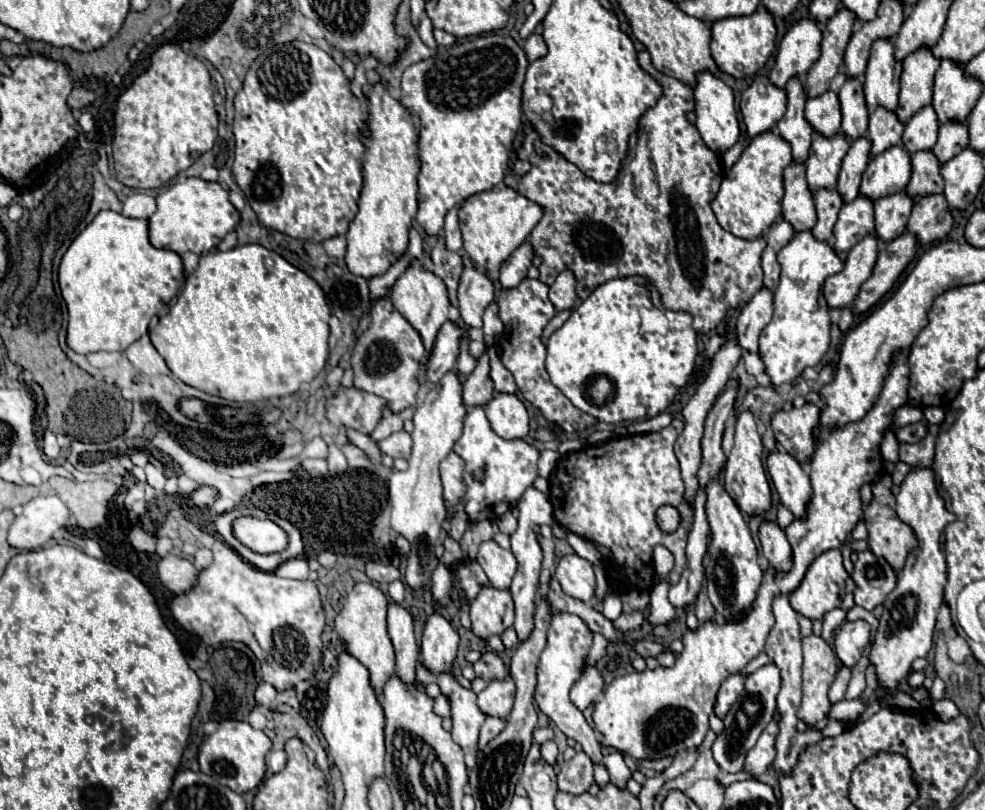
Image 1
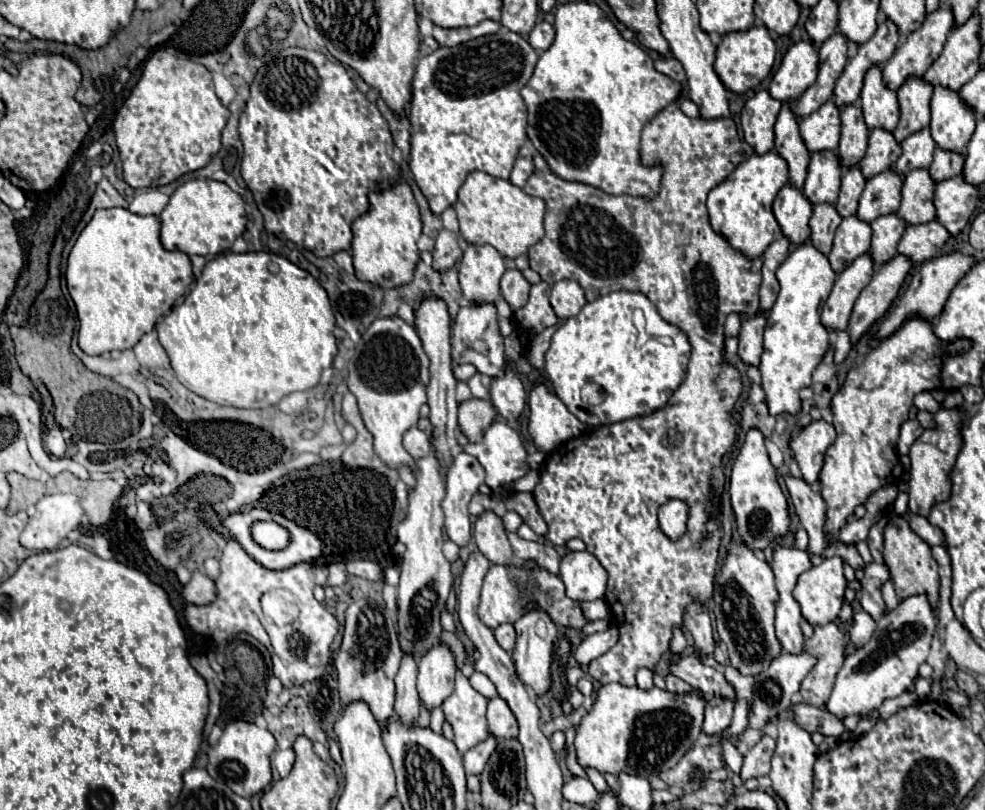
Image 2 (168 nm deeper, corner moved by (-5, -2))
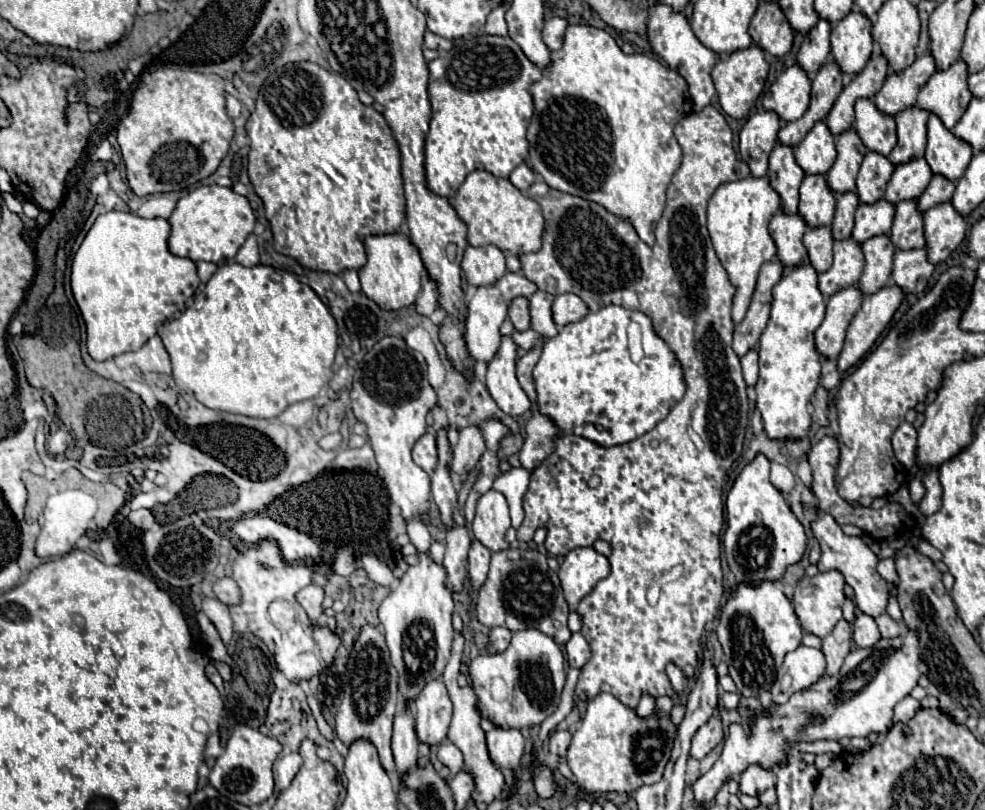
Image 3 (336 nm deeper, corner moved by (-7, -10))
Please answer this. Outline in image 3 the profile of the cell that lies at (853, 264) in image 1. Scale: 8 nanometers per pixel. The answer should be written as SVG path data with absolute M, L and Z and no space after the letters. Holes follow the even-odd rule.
M852 285L840 289L828 299L826 317L814 333L816 347L824 357L838 357L838 353L842 351L846 327L850 325L854 313L862 305L862 297L862 291L858 291L858 287Z

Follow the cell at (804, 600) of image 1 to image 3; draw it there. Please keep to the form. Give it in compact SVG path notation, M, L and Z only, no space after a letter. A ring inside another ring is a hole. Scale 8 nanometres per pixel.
M826 571L798 581L794 609L800 625L816 637L826 637L842 619L844 577L840 571Z

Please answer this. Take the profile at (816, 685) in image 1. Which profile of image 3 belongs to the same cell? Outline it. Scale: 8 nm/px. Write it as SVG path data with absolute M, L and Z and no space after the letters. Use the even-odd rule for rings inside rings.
M844 619L834 627L830 635L822 639L822 653L826 657L826 673L836 675L844 663L844 657L850 653L852 645L852 627Z

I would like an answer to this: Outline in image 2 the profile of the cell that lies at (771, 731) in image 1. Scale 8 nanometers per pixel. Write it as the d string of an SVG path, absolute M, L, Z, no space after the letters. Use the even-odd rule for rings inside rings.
M762 737L754 747L752 751L744 757L744 763L742 763L742 771L740 771L740 777L746 781L746 779L752 779L752 777L762 777L762 775L768 775L768 767L770 767L770 759L772 759L772 753L774 753L774 745L776 741L770 739L770 737Z

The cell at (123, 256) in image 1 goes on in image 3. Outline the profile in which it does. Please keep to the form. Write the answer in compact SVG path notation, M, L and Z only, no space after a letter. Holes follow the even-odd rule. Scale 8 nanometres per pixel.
M110 211L110 213L104 213L96 219L96 223L92 225L92 229L88 231L88 235L84 237L80 249L76 251L74 255L74 261L72 261L72 293L74 293L74 299L78 303L78 309L84 317L84 323L86 323L86 347L88 347L88 353L94 361L106 361L106 359L112 359L116 355L122 355L122 353L128 353L128 351L138 351L150 337L156 335L158 331L158 325L168 319L170 315L174 315L176 311L180 311L186 301L194 295L194 291L198 289L200 285L200 279L196 275L196 265L194 261L190 259L182 259L182 257L176 257L168 251L168 237L170 237L170 225L166 219L142 219L142 217L136 217L132 213L124 213L124 211Z

